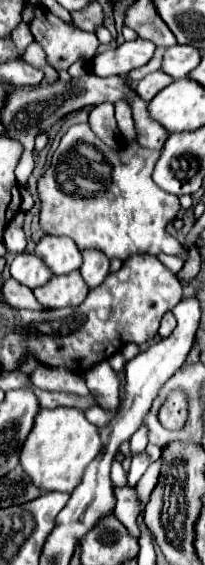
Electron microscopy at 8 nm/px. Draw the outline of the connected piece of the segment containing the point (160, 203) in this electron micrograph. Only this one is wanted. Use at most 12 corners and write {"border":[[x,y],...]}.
{"border":[[88,123],[38,181],[40,227],[108,259],[180,255],[160,153]]}

